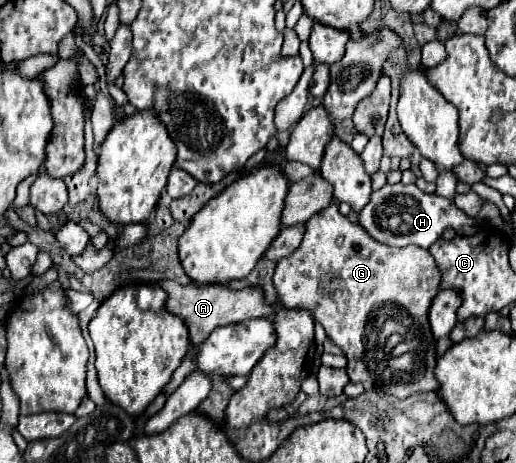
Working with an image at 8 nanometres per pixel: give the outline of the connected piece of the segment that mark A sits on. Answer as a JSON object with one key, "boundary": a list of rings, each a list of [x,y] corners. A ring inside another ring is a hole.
{"boundary":[[[170,280],[158,282],[158,284],[168,294],[166,308],[172,314],[182,316],[182,320],[186,322],[186,326],[190,330],[192,348],[202,344],[210,336],[210,332],[218,326],[238,324],[242,320],[254,320],[254,318],[268,318],[274,314],[274,306],[266,302],[264,290],[260,286],[252,286],[252,288],[244,288],[244,290],[230,290],[230,288],[220,286],[220,284],[206,284],[206,286],[188,284],[188,286],[182,286],[182,284],[170,282]]]}

